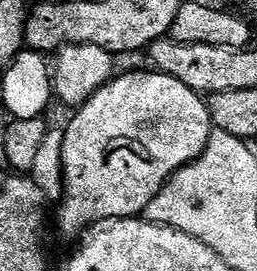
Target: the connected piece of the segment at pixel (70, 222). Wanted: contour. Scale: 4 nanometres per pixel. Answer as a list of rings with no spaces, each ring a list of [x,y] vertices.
[[[147,72],[113,76],[73,112],[76,114],[72,122],[64,129],[64,202],[60,205],[60,229],[68,237],[79,238],[88,226],[109,221],[111,217],[139,218],[172,174],[200,157],[210,139],[214,126],[207,100],[170,75]]]

